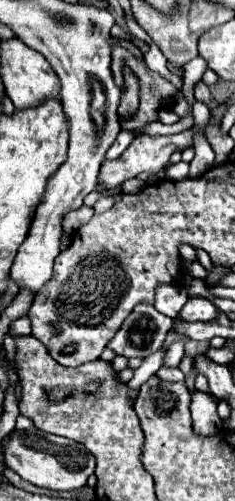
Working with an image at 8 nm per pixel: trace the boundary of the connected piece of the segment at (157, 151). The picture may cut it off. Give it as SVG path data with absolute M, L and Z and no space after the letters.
M188 129L188 131L182 131L182 133L178 133L178 135L168 135L168 137L140 135L140 137L136 137L136 139L130 143L130 147L128 147L118 159L106 161L106 163L102 165L98 179L104 181L108 187L120 187L126 179L132 179L132 177L136 177L136 175L140 175L140 173L150 173L150 183L156 183L156 181L158 181L156 173L170 161L172 151L174 151L174 149L180 149L180 151L182 151L182 149L186 149L186 147L192 147L192 133L194 133L194 131Z

